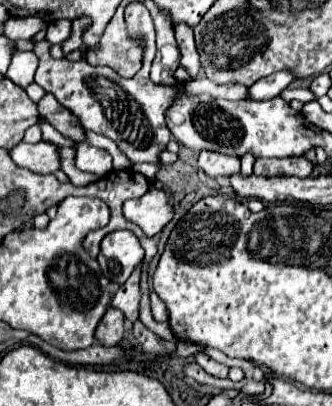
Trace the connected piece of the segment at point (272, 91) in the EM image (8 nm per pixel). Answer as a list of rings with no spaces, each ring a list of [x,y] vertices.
[[[287,71],[281,73],[273,73],[265,79],[255,81],[251,87],[247,87],[247,99],[251,101],[265,101],[265,99],[273,99],[277,97],[291,81],[295,81],[295,77]]]

